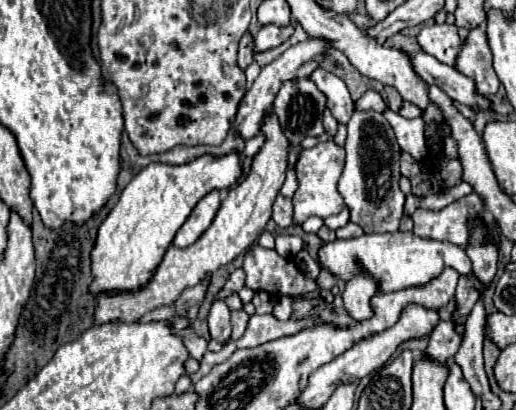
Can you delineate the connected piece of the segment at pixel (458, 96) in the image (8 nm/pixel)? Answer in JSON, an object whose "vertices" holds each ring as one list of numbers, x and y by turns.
{"vertices":[[407,52,411,56,411,66,415,68,415,74,425,80,427,84,439,86,443,92,447,92,455,102,461,104,479,104,479,108,489,108,489,100,483,96,477,96,473,92,475,84,471,78,459,74,453,66,441,64,433,56,425,52]]}

